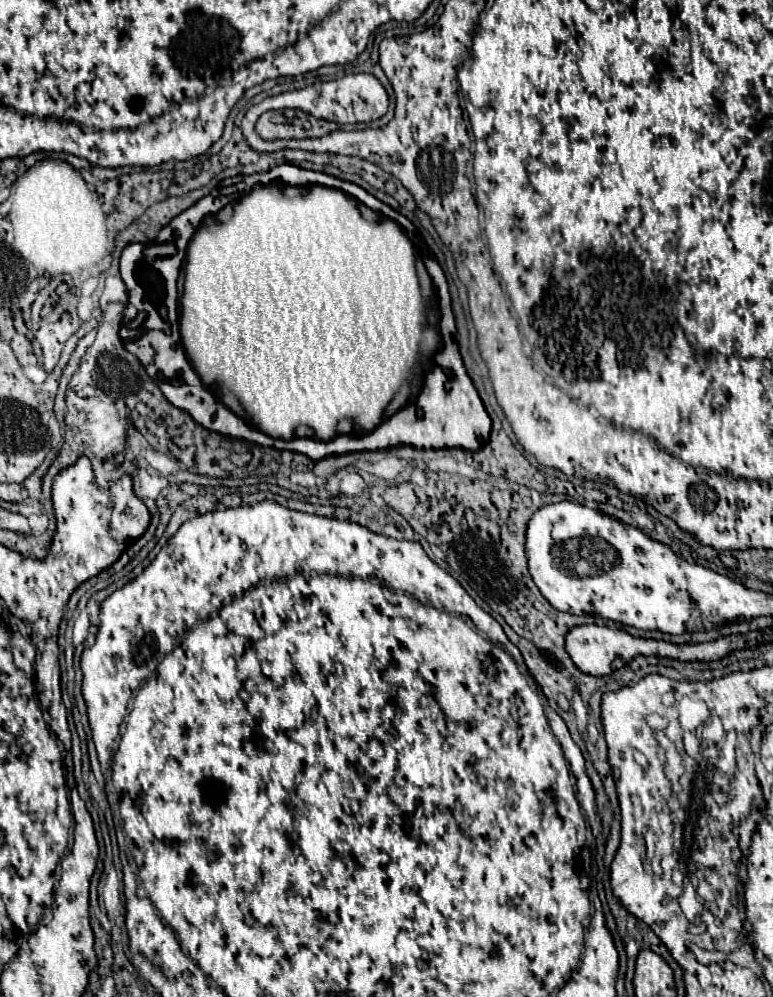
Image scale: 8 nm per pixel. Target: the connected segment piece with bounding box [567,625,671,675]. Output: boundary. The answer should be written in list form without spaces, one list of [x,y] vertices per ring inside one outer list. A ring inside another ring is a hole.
[[[579,625],[567,633],[567,653],[571,655],[575,665],[589,675],[609,675],[607,669],[611,669],[615,657],[621,657],[623,661],[631,661],[639,653],[667,657],[671,643],[661,643],[661,641],[655,641],[655,645],[649,645],[649,643],[651,641],[631,637],[621,629],[609,629],[609,627],[597,627],[597,625]]]

